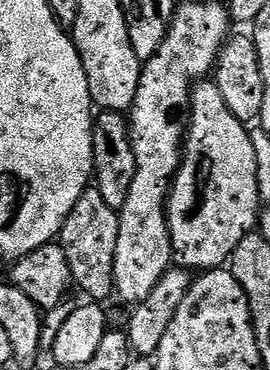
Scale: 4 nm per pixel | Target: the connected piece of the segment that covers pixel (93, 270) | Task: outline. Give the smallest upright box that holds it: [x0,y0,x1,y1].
[57,188,119,304]

